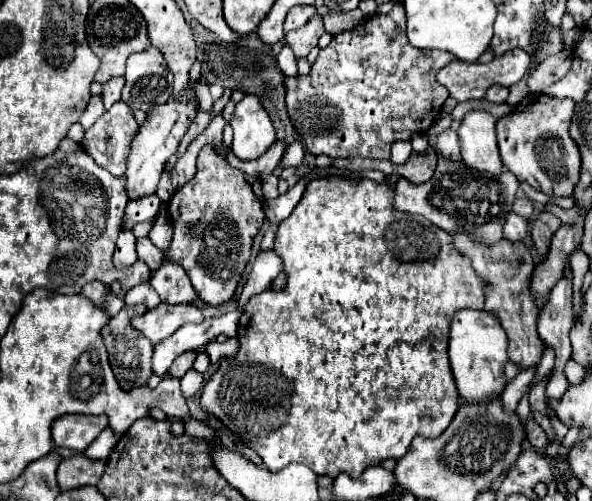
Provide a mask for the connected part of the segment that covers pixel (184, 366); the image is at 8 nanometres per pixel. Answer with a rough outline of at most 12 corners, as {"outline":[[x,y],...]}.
{"outline":[[197,351],[179,355],[169,367],[171,377],[183,377],[191,369]]}

